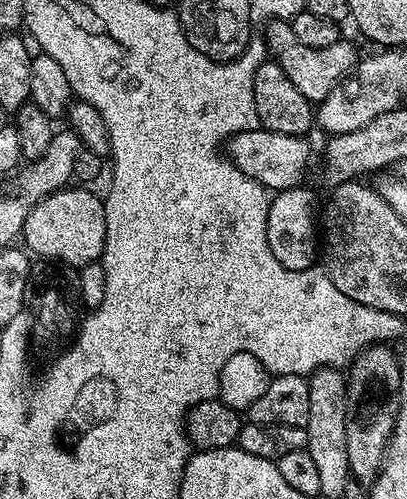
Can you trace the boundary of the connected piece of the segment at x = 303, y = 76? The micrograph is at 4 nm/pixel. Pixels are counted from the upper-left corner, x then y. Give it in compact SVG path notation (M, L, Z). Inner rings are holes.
M288 20L273 21L265 29L265 45L269 48L268 56L283 67L287 79L299 87L300 93L314 103L320 103L327 99L333 88L342 84L345 78L350 76L351 70L359 60L359 52L348 39L342 39L331 43L331 47L306 47L295 39L295 31Z

